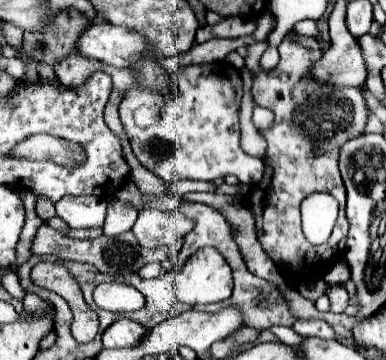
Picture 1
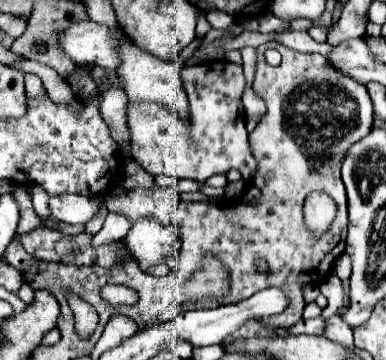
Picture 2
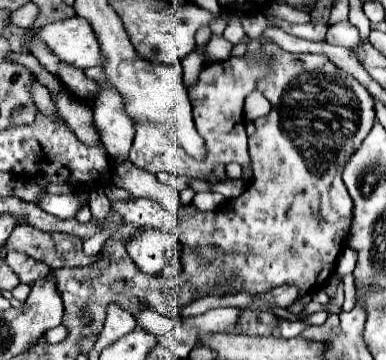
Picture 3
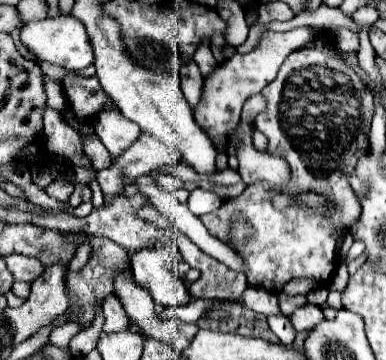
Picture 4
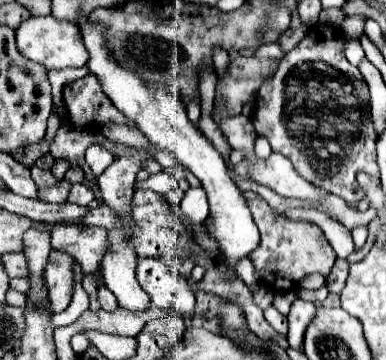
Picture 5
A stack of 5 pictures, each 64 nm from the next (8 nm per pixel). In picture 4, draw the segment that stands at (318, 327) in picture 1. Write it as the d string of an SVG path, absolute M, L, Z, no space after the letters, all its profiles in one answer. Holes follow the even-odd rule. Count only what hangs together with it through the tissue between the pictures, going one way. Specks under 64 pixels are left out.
M280 314L268 316L268 326L280 338L282 344L292 344L294 342L294 328L292 328L292 324L286 316L280 316Z

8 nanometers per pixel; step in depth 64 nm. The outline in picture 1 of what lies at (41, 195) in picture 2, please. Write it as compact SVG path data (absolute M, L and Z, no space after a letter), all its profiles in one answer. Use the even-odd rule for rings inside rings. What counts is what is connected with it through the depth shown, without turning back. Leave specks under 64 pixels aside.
M37 197L36 202L36 213L37 215L47 222L56 215L54 204L46 197Z

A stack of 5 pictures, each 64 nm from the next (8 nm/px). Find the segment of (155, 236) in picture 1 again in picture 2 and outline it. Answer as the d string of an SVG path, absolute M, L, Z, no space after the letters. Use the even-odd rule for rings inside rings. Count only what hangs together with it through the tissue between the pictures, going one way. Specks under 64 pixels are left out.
M138 220L126 234L126 246L142 268L152 268L172 254L174 240L178 240L176 224L162 226L156 220Z

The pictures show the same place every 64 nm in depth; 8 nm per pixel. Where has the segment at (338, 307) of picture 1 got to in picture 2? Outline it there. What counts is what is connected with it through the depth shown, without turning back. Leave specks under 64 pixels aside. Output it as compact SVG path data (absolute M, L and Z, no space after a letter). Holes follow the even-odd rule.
M330 278L330 304L322 310L322 318L328 320L336 310L338 306L342 304L342 282L336 278Z

